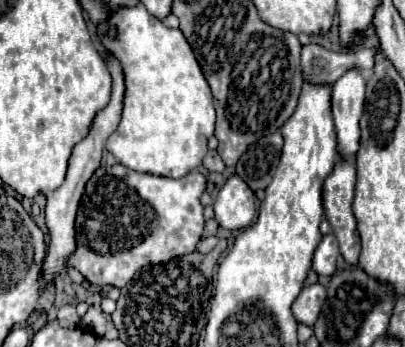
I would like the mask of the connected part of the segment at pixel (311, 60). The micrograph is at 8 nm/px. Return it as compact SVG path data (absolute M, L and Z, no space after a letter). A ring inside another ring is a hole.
M316 43L302 47L302 69L304 77L312 83L334 83L348 69L372 69L374 55L380 47L364 47L354 53L334 53Z

